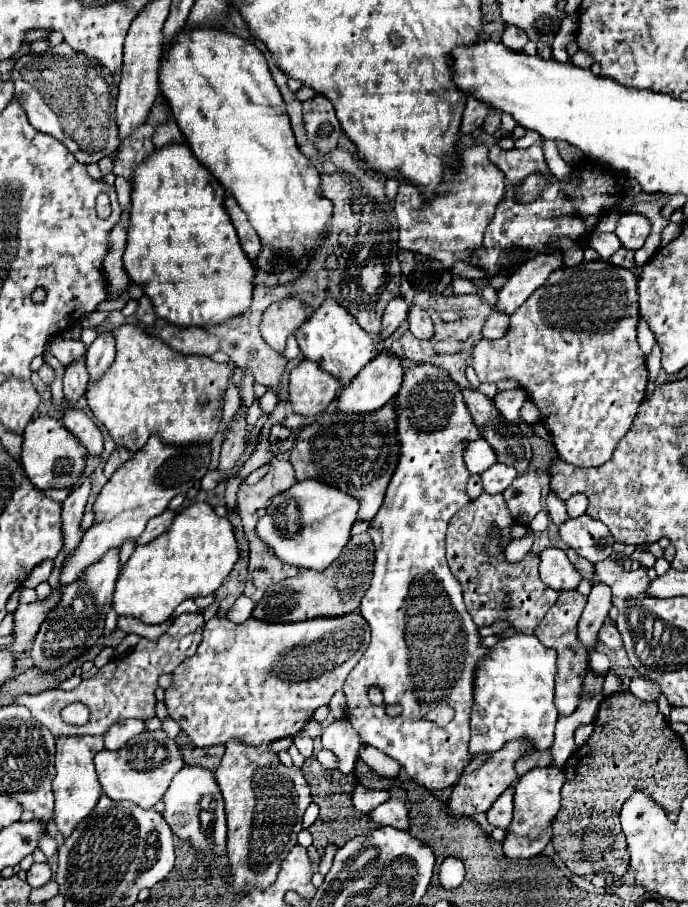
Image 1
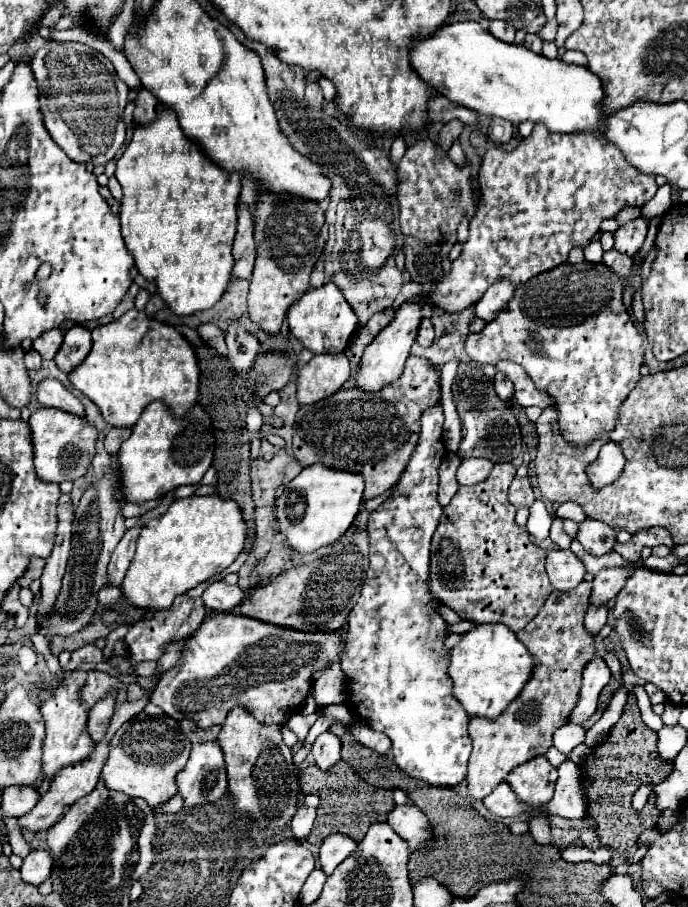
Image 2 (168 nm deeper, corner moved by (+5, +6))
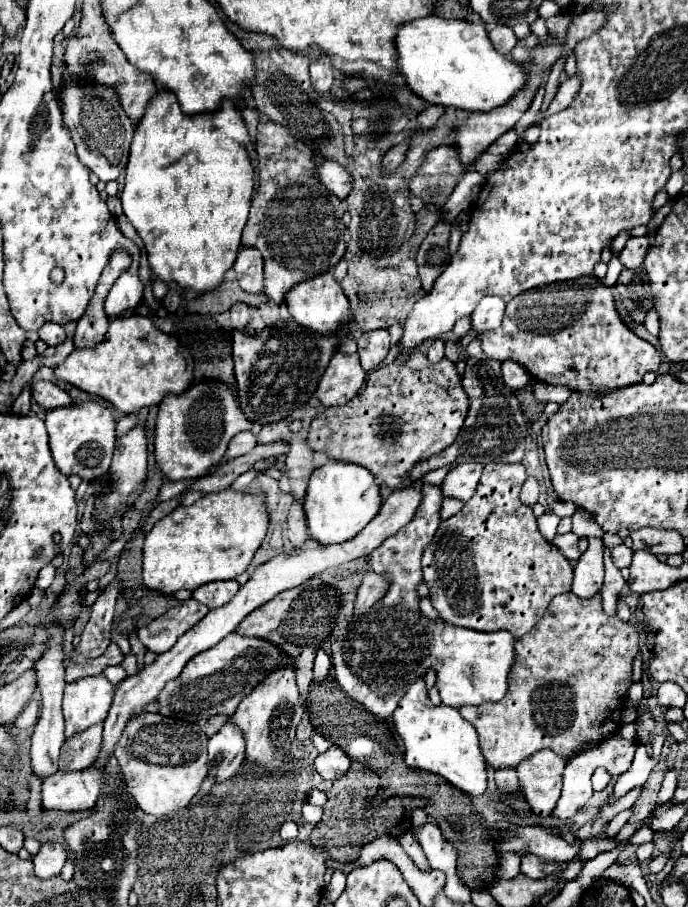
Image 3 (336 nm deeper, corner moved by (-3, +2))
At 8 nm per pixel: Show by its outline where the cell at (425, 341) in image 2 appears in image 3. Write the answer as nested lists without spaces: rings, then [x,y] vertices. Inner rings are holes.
[[[434,340],[428,348],[428,360],[432,362],[440,362],[444,358],[444,342],[442,340]]]

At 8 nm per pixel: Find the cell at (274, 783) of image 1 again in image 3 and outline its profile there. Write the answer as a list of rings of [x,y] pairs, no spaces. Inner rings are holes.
[[[284,660],[284,668],[276,668],[264,678],[264,684],[258,684],[254,692],[250,692],[232,714],[232,722],[242,728],[246,738],[246,758],[264,766],[264,768],[280,768],[284,764],[284,748],[288,752],[290,742],[294,740],[296,726],[304,716],[304,706],[296,686],[294,666]]]

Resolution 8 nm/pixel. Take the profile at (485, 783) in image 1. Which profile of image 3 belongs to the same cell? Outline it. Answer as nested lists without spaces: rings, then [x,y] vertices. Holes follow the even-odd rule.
[[[560,594],[546,608],[542,620],[516,640],[512,676],[508,696],[492,704],[478,704],[460,708],[460,714],[476,728],[480,736],[480,748],[486,762],[492,768],[518,766],[520,760],[532,756],[542,748],[550,748],[562,758],[580,750],[586,744],[604,742],[622,726],[622,708],[626,704],[628,688],[632,686],[632,662],[638,654],[640,630],[634,624],[622,622],[616,616],[606,616],[602,598],[576,598],[576,594]]]

